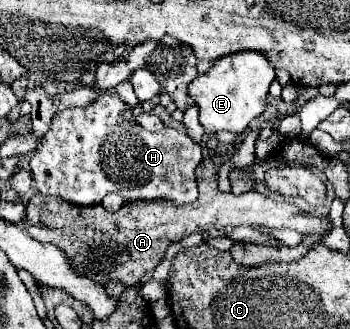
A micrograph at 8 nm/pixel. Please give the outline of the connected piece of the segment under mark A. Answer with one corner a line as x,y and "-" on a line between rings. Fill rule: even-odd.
207,152
199,164
195,178
199,186
199,198
191,206
175,208
167,202
129,202
119,212
107,212
103,206
73,206
59,197
36,194
29,198
25,210
25,228
27,232
45,244
55,244
65,250
67,260
81,276
95,280
99,286
107,282
119,282
123,286
139,284
149,270
155,270
163,260
169,244
179,242
181,238
193,232
205,232
207,236
219,236
223,228
235,226
265,226
265,228
293,228
301,234
327,234
331,222
325,218
315,218
301,212
295,204
275,202
259,192
251,194
223,194
217,188
217,170
223,164
219,152
-
71,236
87,236
85,242
73,242

